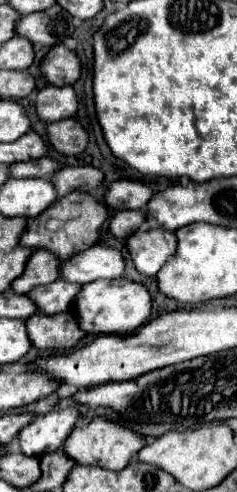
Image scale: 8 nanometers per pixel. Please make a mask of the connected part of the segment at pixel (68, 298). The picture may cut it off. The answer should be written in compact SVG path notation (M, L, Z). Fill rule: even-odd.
M55 280L51 284L45 284L43 288L33 288L31 292L27 292L27 298L35 302L39 312L57 314L57 312L67 312L71 308L79 288L81 288L79 284Z

